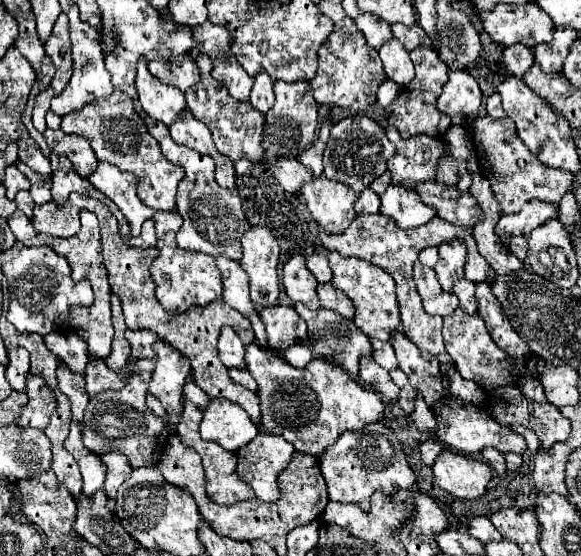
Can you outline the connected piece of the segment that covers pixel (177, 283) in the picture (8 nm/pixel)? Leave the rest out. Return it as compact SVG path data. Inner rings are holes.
M178 211L170 213L154 213L152 217L156 221L156 235L158 235L158 249L160 255L154 259L150 273L156 283L156 297L162 303L166 311L172 313L184 313L192 305L208 305L210 301L218 299L222 295L222 281L220 271L216 267L216 259L206 253L194 253L180 249L176 243L176 231L182 225L182 215Z

